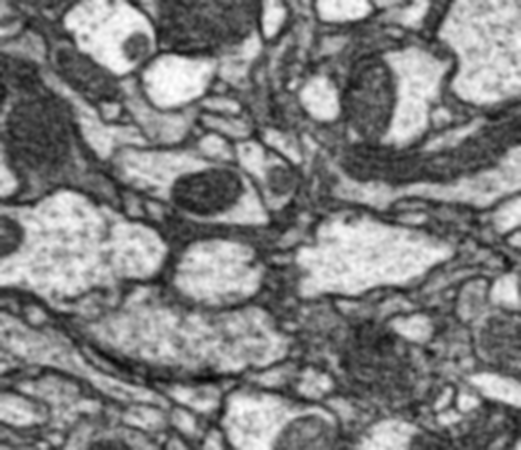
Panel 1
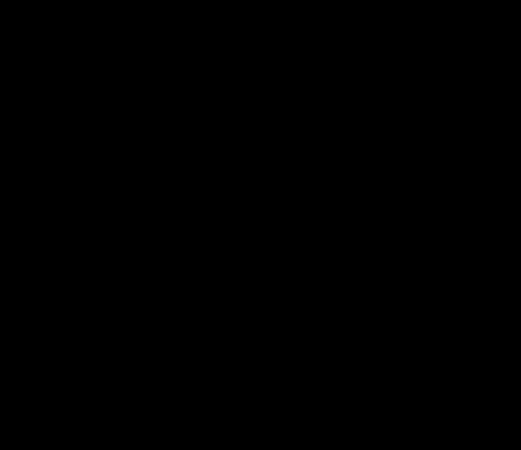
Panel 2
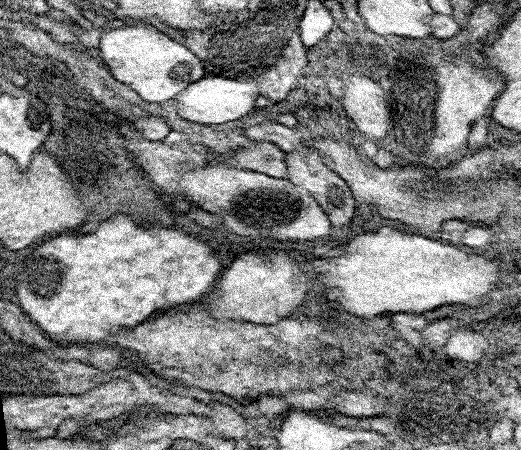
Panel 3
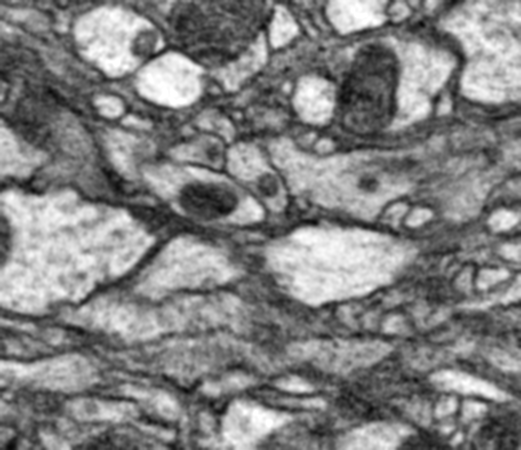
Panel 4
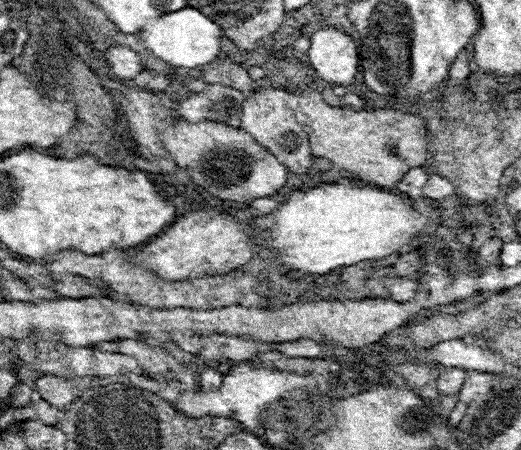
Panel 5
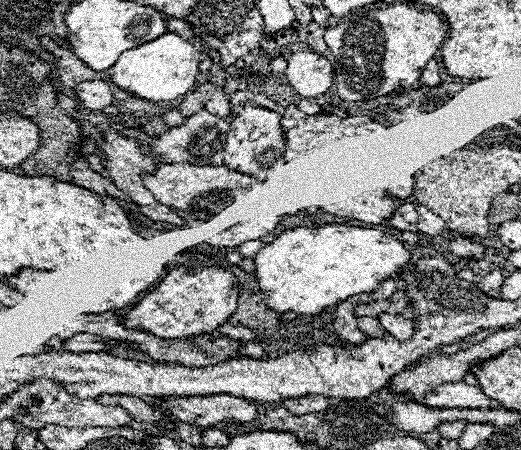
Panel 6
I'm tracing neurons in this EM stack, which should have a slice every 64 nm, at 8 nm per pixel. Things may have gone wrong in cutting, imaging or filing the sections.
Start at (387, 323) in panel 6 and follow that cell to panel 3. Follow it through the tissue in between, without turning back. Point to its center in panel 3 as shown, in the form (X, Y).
(472, 348)

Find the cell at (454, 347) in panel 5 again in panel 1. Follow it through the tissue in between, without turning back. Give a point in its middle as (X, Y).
(510, 390)

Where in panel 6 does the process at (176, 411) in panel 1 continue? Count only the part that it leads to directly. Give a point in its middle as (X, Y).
(140, 408)

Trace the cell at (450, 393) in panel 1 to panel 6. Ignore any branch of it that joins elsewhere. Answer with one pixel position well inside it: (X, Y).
(453, 431)

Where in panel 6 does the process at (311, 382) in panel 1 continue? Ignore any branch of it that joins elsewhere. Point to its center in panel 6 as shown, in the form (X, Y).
(310, 404)

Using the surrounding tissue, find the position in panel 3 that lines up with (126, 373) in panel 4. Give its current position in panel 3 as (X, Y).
(186, 389)

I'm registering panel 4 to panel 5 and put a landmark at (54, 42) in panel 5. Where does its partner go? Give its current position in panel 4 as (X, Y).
(37, 90)

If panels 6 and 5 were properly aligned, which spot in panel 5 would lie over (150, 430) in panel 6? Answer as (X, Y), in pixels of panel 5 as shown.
(146, 373)

